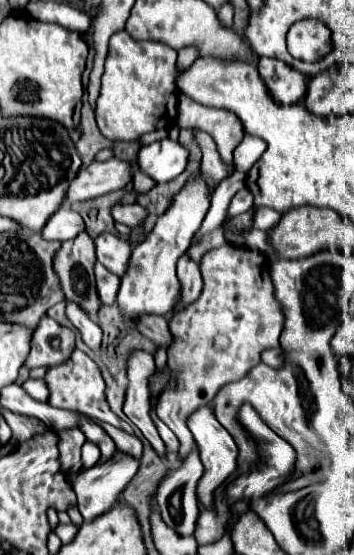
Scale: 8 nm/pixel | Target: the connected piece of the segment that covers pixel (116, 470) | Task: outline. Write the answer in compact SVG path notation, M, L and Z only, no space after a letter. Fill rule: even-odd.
M116 452L112 460L84 470L74 478L72 488L78 496L78 510L84 522L92 522L116 504L120 492L138 472L138 466L138 460Z

